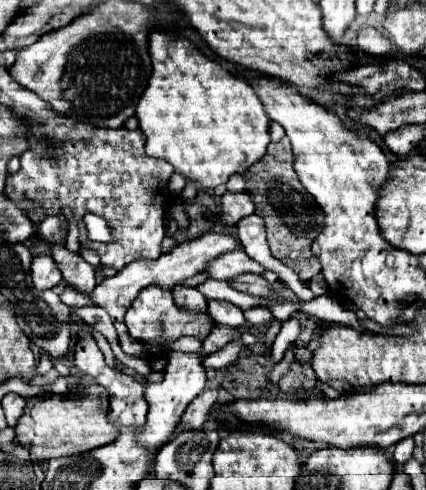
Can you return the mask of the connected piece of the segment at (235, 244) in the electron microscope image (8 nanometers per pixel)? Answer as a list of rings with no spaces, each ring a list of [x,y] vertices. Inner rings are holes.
[[[207,232],[199,238],[193,238],[193,240],[187,240],[187,242],[181,242],[175,246],[175,250],[167,252],[167,254],[161,254],[157,260],[139,260],[139,262],[131,262],[131,266],[125,266],[123,270],[119,270],[115,276],[111,278],[105,278],[101,284],[95,286],[95,290],[91,290],[91,294],[85,294],[93,304],[105,308],[117,328],[117,334],[119,334],[119,343],[121,348],[126,354],[138,356],[141,358],[148,357],[149,349],[142,342],[131,338],[127,334],[127,328],[123,324],[123,316],[127,312],[127,308],[131,306],[131,302],[135,300],[135,296],[139,294],[139,290],[143,290],[145,286],[149,284],[159,284],[163,288],[173,288],[177,284],[183,284],[185,280],[201,274],[207,270],[207,262],[213,262],[217,256],[225,254],[225,252],[231,252],[231,250],[241,250],[243,244],[231,236],[231,234],[221,234],[221,232]]]

